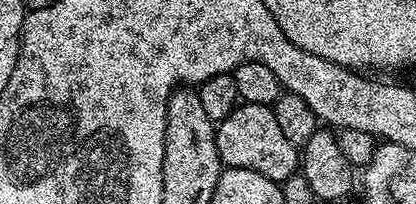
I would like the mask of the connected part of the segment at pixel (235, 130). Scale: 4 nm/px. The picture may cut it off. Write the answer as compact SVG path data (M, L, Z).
M241 102L228 116L216 123L216 144L220 162L225 168L254 169L270 181L284 183L297 174L302 163L302 155L297 144L290 141L278 126L278 117L274 117L272 107L257 103Z

